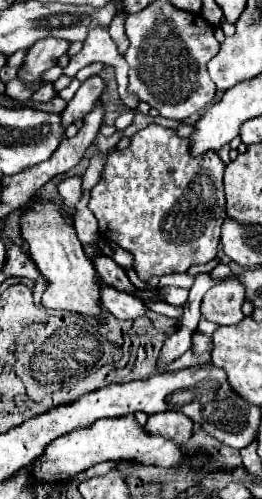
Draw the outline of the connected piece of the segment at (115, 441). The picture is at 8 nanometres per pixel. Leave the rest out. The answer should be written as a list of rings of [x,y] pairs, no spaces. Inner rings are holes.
[[[134,415],[124,417],[112,417],[112,419],[98,419],[90,427],[76,429],[74,433],[66,433],[58,439],[54,439],[44,453],[30,465],[28,475],[36,481],[68,481],[88,469],[90,465],[102,463],[102,461],[134,461],[142,465],[158,465],[158,467],[180,467],[186,459],[184,451],[178,443],[164,439],[160,435],[148,433],[144,427],[140,427],[134,419]]]

